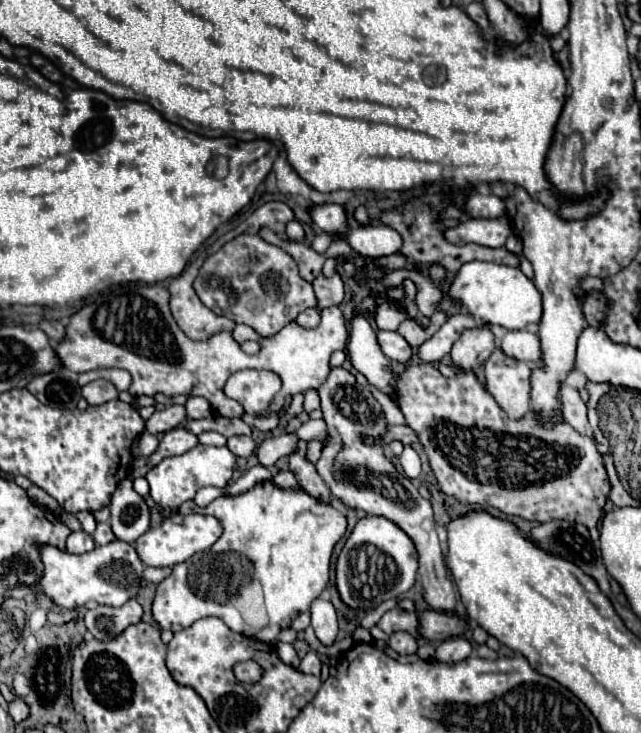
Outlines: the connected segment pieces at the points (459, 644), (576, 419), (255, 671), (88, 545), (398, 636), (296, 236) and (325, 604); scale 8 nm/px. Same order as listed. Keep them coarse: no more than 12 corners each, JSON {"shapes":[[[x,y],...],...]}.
{"shapes":[[[453,637],[437,647],[435,659],[453,665],[471,655],[471,643]],[[567,383],[559,387],[561,415],[579,433],[589,431],[587,405]],[[237,663],[233,673],[241,683],[257,683],[263,669],[255,663]],[[85,531],[67,537],[69,553],[87,553],[95,547]],[[393,633],[389,647],[401,655],[417,653],[409,633]],[[299,221],[287,223],[287,237],[303,241],[305,233]],[[315,599],[311,627],[321,643],[337,639],[337,613],[331,601]]]}

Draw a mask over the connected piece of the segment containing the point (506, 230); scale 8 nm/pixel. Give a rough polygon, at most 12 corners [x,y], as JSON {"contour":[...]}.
{"contour":[[509,217],[467,219],[447,229],[451,243],[503,247]]}

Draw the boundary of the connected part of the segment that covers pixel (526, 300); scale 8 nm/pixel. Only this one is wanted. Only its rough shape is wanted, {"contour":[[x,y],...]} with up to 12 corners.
{"contour":[[465,263],[449,293],[491,325],[541,321],[519,267]]}

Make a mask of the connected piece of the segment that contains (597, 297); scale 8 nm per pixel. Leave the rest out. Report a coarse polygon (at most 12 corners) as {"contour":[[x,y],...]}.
{"contour":[[589,293],[583,301],[583,315],[589,325],[603,323],[605,297]]}

